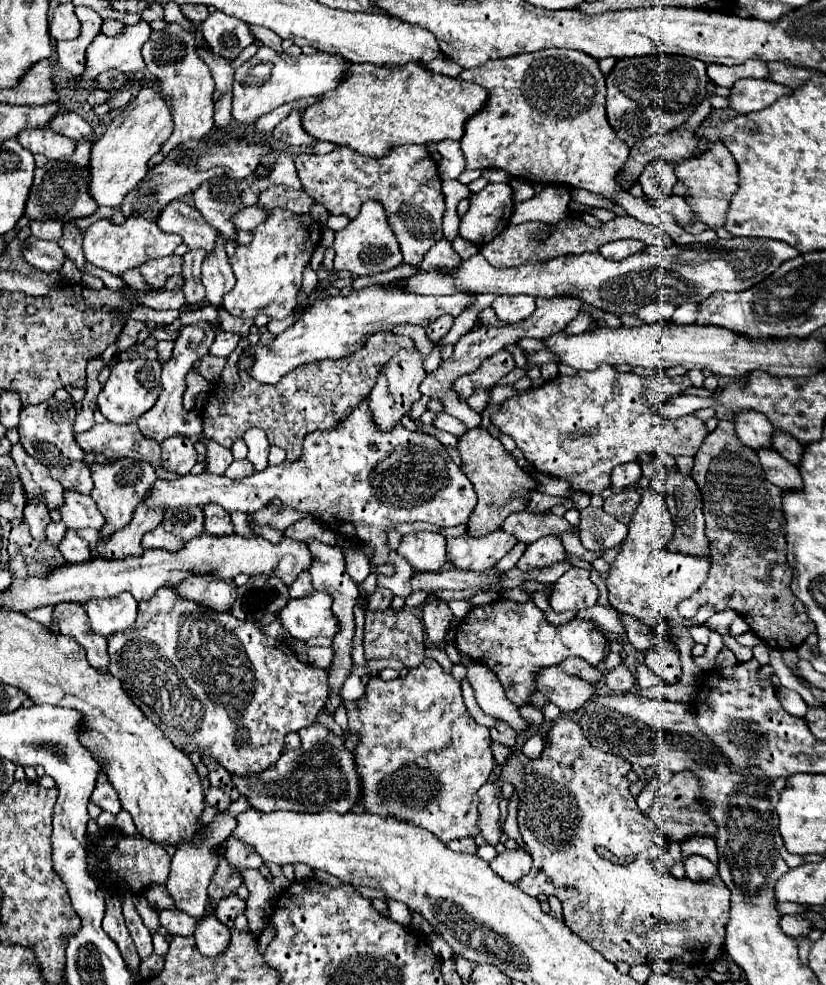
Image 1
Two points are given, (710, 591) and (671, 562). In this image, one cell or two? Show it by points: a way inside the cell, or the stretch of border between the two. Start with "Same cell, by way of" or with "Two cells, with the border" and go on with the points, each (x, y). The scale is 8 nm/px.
Two cells, with the border (687, 620), (680, 615), (678, 605), (680, 601), (695, 595), (705, 583), (712, 564), (710, 554)

